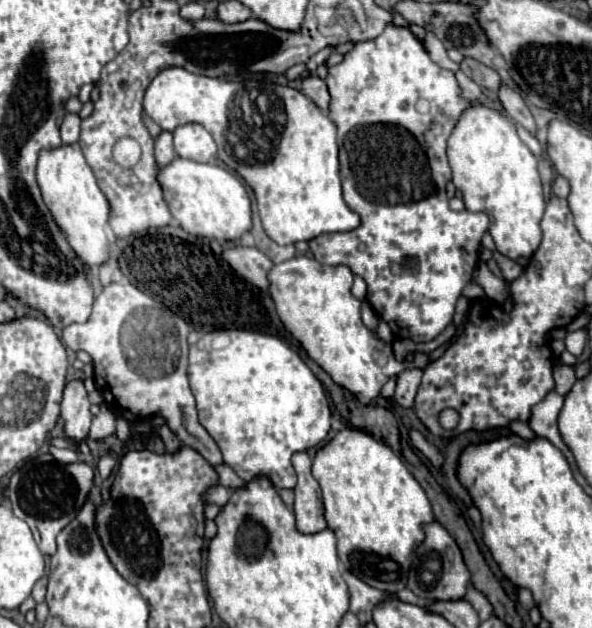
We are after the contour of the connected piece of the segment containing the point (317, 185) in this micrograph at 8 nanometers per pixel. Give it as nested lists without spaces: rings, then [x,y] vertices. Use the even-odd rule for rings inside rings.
[[[169,67],[157,73],[143,97],[145,113],[165,131],[185,123],[201,123],[219,147],[219,159],[233,167],[253,189],[257,211],[265,233],[279,245],[309,241],[321,233],[351,231],[361,221],[343,201],[335,123],[301,91],[271,81],[227,81],[189,73],[183,67]]]

